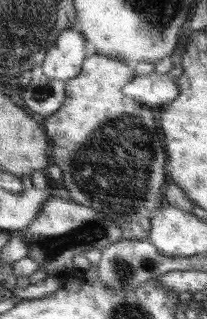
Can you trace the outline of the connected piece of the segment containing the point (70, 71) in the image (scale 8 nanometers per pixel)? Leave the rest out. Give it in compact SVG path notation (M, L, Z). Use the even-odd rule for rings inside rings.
M74 27L62 32L55 45L49 48L40 67L48 78L67 81L81 74L90 53L85 37Z

